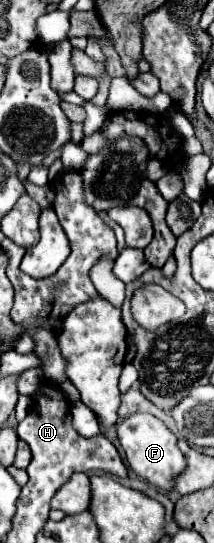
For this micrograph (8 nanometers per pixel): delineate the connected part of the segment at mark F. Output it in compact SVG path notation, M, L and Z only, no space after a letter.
M130 414L124 420L118 420L116 424L118 430L118 440L126 452L128 464L130 468L144 480L148 480L150 484L170 490L172 488L172 478L178 476L184 466L186 466L186 458L180 452L180 448L176 446L176 436L166 428L166 424L162 420L158 420L152 414Z

